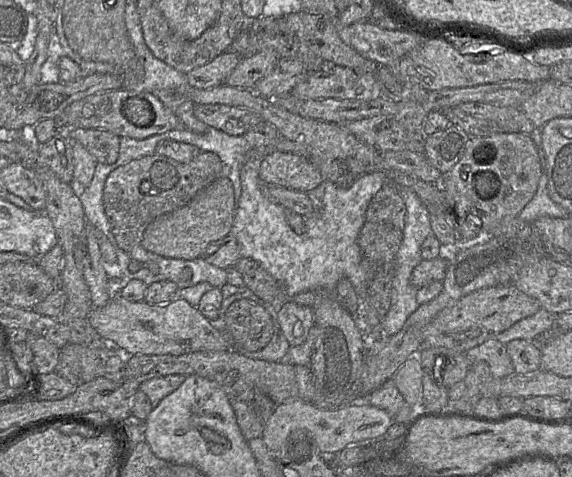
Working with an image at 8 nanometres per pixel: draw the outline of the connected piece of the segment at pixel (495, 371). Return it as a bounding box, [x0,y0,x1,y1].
[466,339,514,378]

